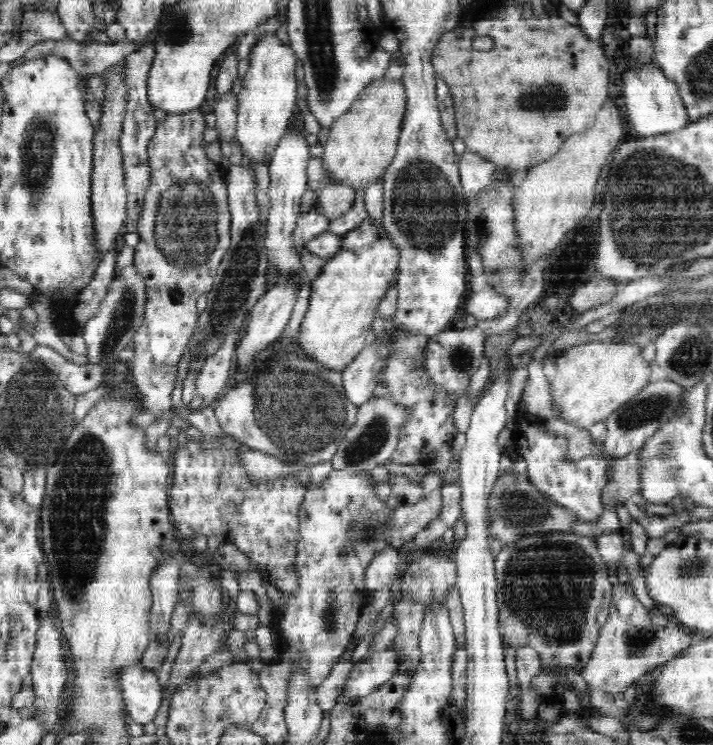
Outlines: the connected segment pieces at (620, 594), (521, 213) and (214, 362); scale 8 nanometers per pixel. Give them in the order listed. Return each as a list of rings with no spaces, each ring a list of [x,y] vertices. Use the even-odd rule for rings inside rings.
[[[615,582],[609,610],[609,618],[598,632],[596,646],[581,670],[587,686],[592,689],[610,694],[624,693],[634,680],[661,667],[692,642],[693,633],[685,626],[676,622],[666,627],[654,625],[629,583]]]
[[[608,97],[596,113],[592,126],[568,136],[552,158],[533,166],[526,178],[517,184],[512,198],[513,228],[516,230],[516,248],[522,250],[526,266],[552,252],[566,232],[586,218],[594,206],[594,186],[598,176],[622,138],[626,136],[618,105]]]
[[[243,330],[228,334],[197,376],[195,395],[202,397],[203,405],[213,406],[220,396],[220,390],[228,387],[230,368],[234,367],[237,345],[242,334]]]

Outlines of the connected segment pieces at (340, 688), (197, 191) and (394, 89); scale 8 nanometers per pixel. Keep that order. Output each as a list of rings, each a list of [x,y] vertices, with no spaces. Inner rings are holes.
[[[354,633],[350,644],[348,644],[348,648],[346,648],[344,654],[340,656],[340,660],[338,660],[336,666],[334,666],[334,670],[330,672],[330,676],[316,688],[317,705],[322,711],[326,710],[326,712],[330,712],[332,708],[335,707],[337,698],[340,697],[344,691],[344,682],[346,682],[348,674],[350,674],[350,671],[353,669],[352,654],[358,644],[355,641],[356,639],[356,634]]]
[[[199,108],[187,113],[166,113],[166,117],[157,122],[154,137],[147,146],[151,179],[136,224],[139,242],[135,246],[133,262],[143,278],[146,295],[144,322],[138,326],[133,337],[136,354],[134,382],[140,394],[141,410],[148,410],[156,416],[162,416],[172,406],[171,394],[177,380],[179,361],[199,326],[196,302],[201,294],[212,290],[218,267],[232,242],[225,169],[206,155],[206,129],[206,118]]]
[[[383,77],[370,82],[349,110],[327,130],[328,142],[323,146],[321,158],[326,180],[358,189],[382,177],[396,154],[405,103],[406,91],[402,81]]]

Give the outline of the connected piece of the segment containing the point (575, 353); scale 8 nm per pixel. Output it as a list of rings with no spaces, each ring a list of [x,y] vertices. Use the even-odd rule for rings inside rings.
[[[590,342],[566,349],[558,360],[558,376],[552,382],[552,396],[556,408],[564,414],[562,420],[576,427],[588,429],[595,422],[605,421],[612,412],[619,410],[625,403],[632,401],[651,381],[652,368],[642,356],[638,346],[622,343]]]

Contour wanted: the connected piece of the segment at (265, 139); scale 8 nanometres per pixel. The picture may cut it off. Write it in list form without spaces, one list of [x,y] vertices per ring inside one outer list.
[[[276,33],[263,35],[249,53],[250,67],[241,82],[237,98],[238,144],[244,150],[243,156],[262,162],[270,160],[280,138],[283,138],[293,118],[296,94],[297,58],[291,46],[286,45]]]

